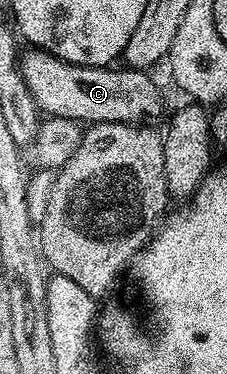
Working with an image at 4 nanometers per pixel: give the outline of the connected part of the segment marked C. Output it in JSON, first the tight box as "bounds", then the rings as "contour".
{"bounds":[19,48,161,124],"contour":[[[29,48],[20,55],[19,61],[21,63],[21,75],[27,84],[27,88],[31,92],[31,96],[35,100],[38,111],[44,112],[46,115],[55,117],[69,117],[82,124],[92,124],[95,122],[131,122],[134,124],[144,123],[146,120],[153,120],[149,118],[157,118],[161,114],[161,90],[148,77],[150,76],[144,70],[135,70],[132,68],[120,68],[121,70],[113,70],[117,68],[110,68],[109,66],[76,66],[70,62],[64,62],[61,58],[56,58],[53,54],[48,54],[45,50],[38,50],[36,48]]]}

